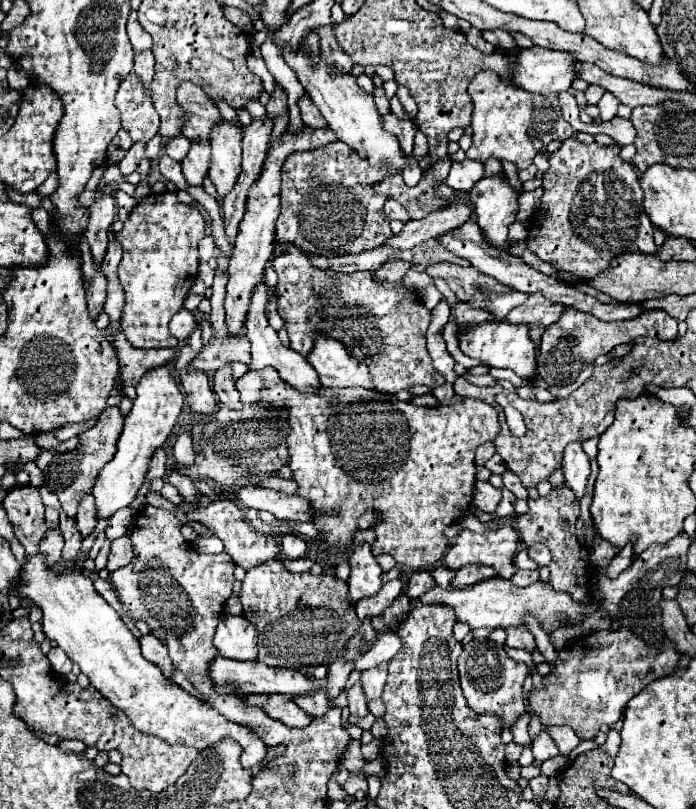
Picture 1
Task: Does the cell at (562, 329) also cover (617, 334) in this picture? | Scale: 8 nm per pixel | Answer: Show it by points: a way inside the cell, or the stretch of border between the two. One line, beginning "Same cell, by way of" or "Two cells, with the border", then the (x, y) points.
Same cell, by way of (588, 338)

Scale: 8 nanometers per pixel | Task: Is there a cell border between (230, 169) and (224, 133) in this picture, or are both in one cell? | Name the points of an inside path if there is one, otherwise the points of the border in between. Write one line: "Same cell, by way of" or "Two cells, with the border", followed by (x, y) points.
Same cell, by way of (224, 150)

